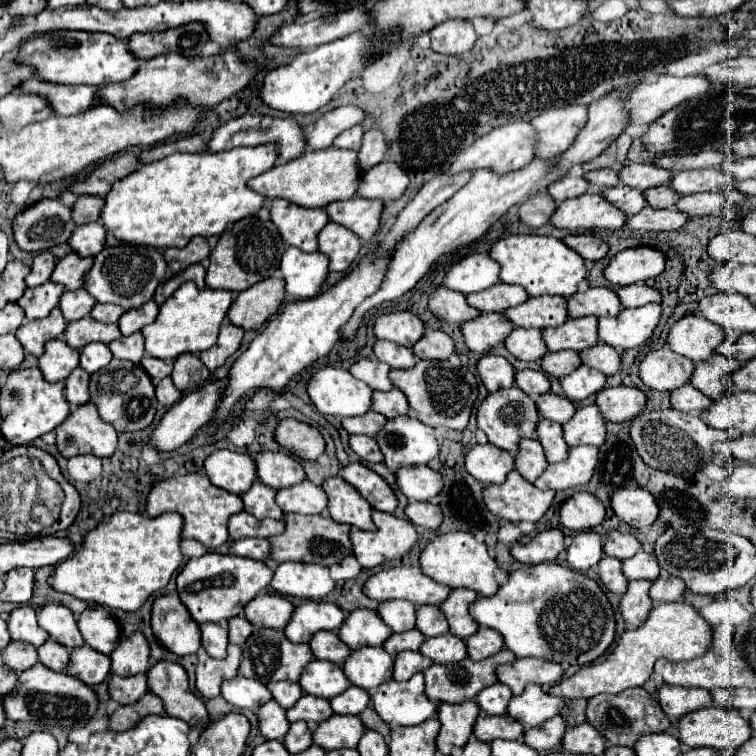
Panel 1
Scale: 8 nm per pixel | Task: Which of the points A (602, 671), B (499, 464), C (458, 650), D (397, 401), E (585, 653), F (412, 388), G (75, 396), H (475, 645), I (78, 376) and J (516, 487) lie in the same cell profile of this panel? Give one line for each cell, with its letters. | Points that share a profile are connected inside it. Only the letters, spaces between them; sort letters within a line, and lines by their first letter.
A
B
C
D
E
F
G I
H
J

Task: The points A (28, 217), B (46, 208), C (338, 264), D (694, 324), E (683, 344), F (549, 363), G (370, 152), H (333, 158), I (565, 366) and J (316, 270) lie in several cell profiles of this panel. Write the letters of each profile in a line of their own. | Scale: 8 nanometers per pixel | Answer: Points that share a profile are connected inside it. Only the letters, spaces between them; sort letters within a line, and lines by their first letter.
A B
C
D E
F I
G
H
J

